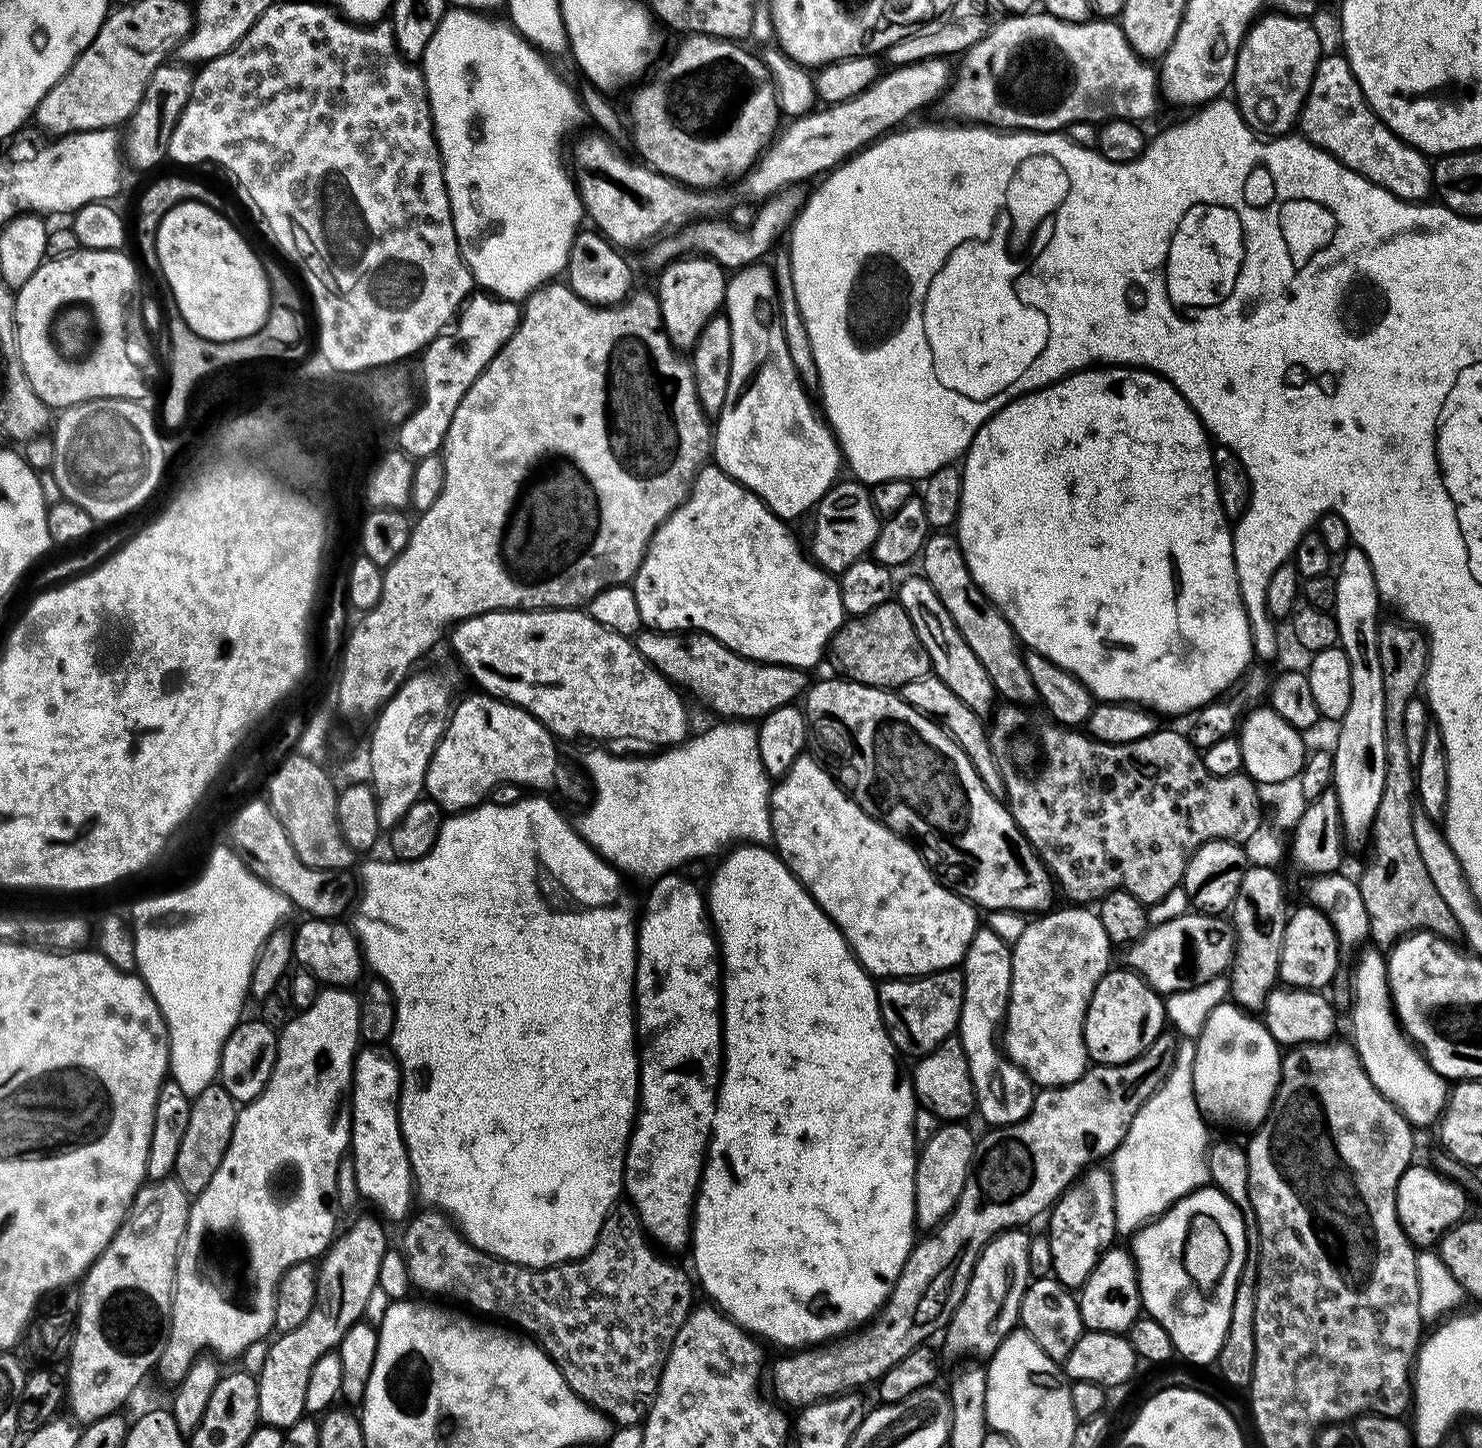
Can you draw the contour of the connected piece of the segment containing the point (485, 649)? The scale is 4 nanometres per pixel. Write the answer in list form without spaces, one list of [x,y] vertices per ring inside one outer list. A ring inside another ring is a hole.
[[[546,608],[543,610],[501,610],[498,612],[487,612],[481,616],[471,616],[468,620],[462,620],[459,624],[455,625],[450,632],[450,640],[452,636],[452,648],[456,651],[456,656],[460,659],[460,664],[465,668],[466,671],[472,675],[472,680],[477,684],[479,691],[481,693],[487,694],[489,696],[495,696],[498,700],[507,700],[509,704],[515,704],[517,708],[525,708],[528,713],[535,718],[535,720],[540,720],[544,725],[548,727],[548,731],[552,733],[553,737],[559,738],[561,741],[572,740],[575,736],[585,736],[588,740],[596,740],[592,742],[608,742],[604,740],[641,740],[644,744],[660,744],[656,746],[679,746],[689,739],[690,731],[688,732],[688,708],[684,705],[684,700],[682,697],[681,689],[675,687],[672,681],[667,680],[665,676],[662,675],[658,669],[653,668],[649,664],[648,659],[643,656],[638,649],[636,649],[635,643],[625,633],[616,632],[613,628],[608,628],[602,622],[598,622],[593,618],[593,616],[588,615],[587,611],[577,610],[574,608]]]

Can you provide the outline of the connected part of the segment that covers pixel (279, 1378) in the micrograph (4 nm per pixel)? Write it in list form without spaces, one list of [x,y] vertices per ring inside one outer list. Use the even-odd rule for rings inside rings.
[[[364,1216],[356,1220],[348,1229],[341,1231],[329,1244],[327,1252],[319,1261],[316,1270],[316,1301],[310,1310],[310,1318],[298,1326],[298,1330],[279,1333],[268,1345],[266,1362],[262,1362],[262,1370],[258,1373],[258,1410],[261,1421],[271,1428],[286,1430],[294,1426],[305,1415],[304,1403],[306,1402],[306,1382],[310,1370],[314,1370],[314,1362],[322,1354],[336,1350],[346,1332],[352,1326],[365,1319],[364,1311],[372,1300],[372,1295],[377,1295],[379,1282],[379,1267],[382,1263],[384,1252],[390,1248],[388,1236],[384,1228],[372,1216]]]

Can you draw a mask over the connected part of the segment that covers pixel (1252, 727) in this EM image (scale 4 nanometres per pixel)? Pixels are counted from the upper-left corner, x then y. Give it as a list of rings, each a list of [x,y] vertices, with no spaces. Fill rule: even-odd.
[[[1256,706],[1240,720],[1238,739],[1242,746],[1243,771],[1257,784],[1281,782],[1299,777],[1304,769],[1306,751],[1301,729],[1290,726],[1290,722],[1278,718],[1273,708]]]

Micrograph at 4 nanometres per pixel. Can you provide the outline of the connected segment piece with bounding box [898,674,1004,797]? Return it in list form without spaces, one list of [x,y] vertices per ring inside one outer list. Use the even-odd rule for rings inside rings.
[[[934,674],[923,676],[914,682],[906,682],[906,686],[898,689],[898,695],[907,704],[912,704],[924,715],[932,717],[945,732],[951,734],[958,742],[958,746],[966,750],[970,762],[974,762],[974,770],[978,770],[978,778],[982,778],[986,790],[990,790],[990,794],[995,796],[1004,796],[1002,774],[998,770],[992,753],[992,744],[988,740],[989,729],[985,721],[984,724],[980,721],[983,720],[981,713],[970,710],[970,706],[966,706],[966,702],[962,702],[962,698],[958,698],[958,694],[954,694],[954,690],[950,690],[950,686],[946,686],[946,682],[942,682]]]

